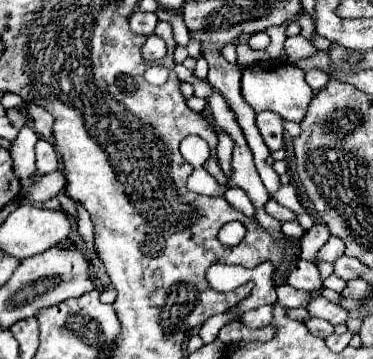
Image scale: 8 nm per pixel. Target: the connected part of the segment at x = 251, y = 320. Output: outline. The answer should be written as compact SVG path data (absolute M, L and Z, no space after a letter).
M260 306L254 310L248 310L246 314L242 314L240 322L248 328L262 328L268 326L272 322L272 308L274 306Z

